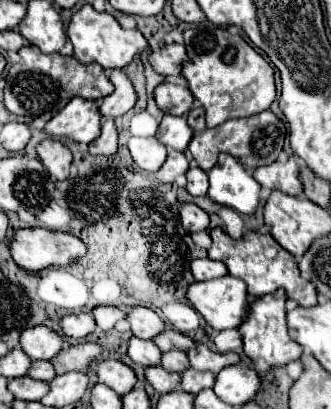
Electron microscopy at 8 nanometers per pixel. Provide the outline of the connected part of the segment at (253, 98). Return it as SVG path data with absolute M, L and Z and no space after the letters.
M203 21L199 25L191 25L183 31L185 47L189 60L182 65L181 75L189 81L189 89L193 97L203 105L205 115L207 115L207 127L217 127L225 123L227 119L237 119L237 117L251 117L257 115L275 101L275 81L273 81L273 67L241 37L241 35L231 35L227 29L215 27L209 21Z

